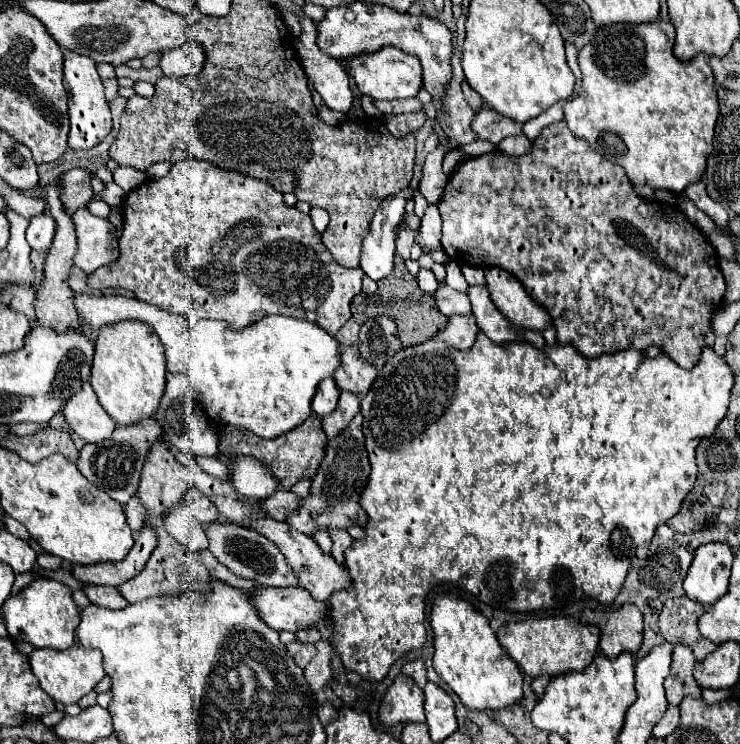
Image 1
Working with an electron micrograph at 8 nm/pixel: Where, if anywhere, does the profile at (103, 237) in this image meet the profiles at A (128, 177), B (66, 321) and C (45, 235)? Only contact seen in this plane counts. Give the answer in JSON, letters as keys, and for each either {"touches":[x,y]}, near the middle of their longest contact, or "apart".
{"A":"apart","B":{"touches":[76,238]},"C":"apart"}

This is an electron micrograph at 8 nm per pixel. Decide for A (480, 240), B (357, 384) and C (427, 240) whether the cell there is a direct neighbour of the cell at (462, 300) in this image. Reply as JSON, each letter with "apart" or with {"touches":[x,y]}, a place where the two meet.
{"A":"apart","B":"apart","C":"apart"}

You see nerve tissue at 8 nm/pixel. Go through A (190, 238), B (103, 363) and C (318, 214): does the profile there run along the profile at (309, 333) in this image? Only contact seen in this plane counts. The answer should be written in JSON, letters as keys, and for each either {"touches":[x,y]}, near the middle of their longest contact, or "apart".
{"A":{"touches":[226,324]},"B":{"touches":[148,326]},"C":"apart"}

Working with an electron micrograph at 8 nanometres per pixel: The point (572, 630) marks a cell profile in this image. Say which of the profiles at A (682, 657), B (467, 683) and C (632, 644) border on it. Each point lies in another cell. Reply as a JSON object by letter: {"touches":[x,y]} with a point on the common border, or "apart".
{"A":"apart","B":{"touches":[508,653]},"C":{"touches":[599,638]}}

